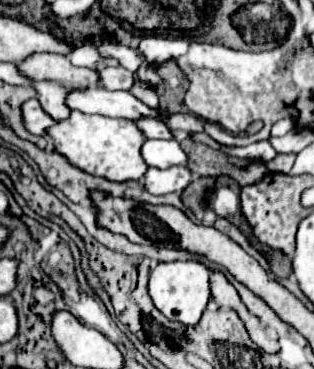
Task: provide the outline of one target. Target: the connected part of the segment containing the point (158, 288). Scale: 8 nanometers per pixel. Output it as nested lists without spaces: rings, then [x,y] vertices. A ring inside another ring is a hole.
[[[172,261],[172,263],[158,263],[150,271],[148,279],[148,293],[158,311],[162,311],[168,319],[176,319],[184,325],[198,323],[208,301],[210,301],[210,283],[208,283],[208,269],[198,261]]]

